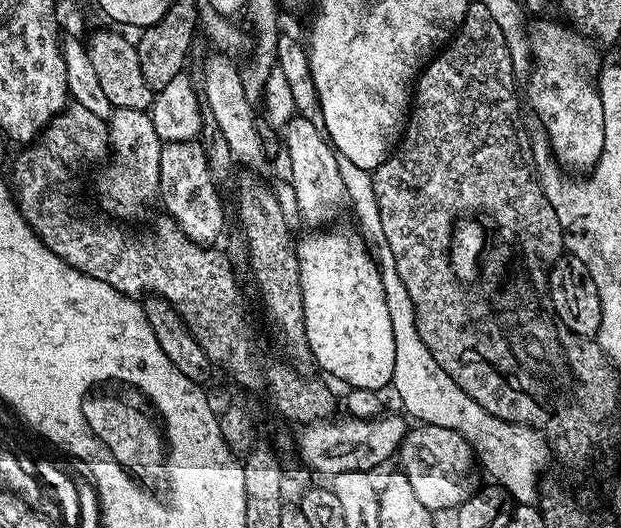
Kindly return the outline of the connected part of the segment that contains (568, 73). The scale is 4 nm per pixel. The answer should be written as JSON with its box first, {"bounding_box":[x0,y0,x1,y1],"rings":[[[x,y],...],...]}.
{"bounding_box":[524,23,604,172],"rings":[[[538,23],[535,27],[529,28],[528,51],[532,56],[532,66],[528,71],[530,80],[526,83],[524,99],[528,107],[530,102],[535,117],[542,122],[541,130],[550,142],[550,150],[554,152],[555,159],[567,172],[593,171],[604,149],[604,105],[600,101],[600,93],[596,86],[596,68],[599,63],[593,45],[580,32],[573,31],[562,23]]]}

